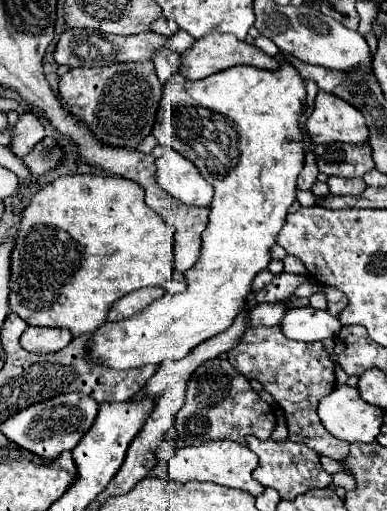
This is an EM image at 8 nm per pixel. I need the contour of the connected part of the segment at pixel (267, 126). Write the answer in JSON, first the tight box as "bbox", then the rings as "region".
{"bbox":[87,61,307,371],"region":[[[289,61],[275,71],[235,65],[199,81],[189,81],[179,73],[169,79],[155,117],[153,137],[161,145],[171,147],[193,161],[201,175],[215,187],[209,225],[203,233],[201,257],[195,267],[185,271],[187,289],[183,293],[163,295],[159,301],[145,307],[141,315],[133,315],[133,319],[103,323],[89,339],[87,355],[91,363],[121,371],[149,363],[159,365],[169,357],[177,361],[205,339],[225,331],[243,311],[245,299],[251,293],[251,281],[271,261],[269,247],[275,243],[275,237],[285,223],[287,209],[295,201],[297,175],[301,173],[305,157],[303,131],[299,125],[299,119],[307,109],[305,97],[305,79]]]}

